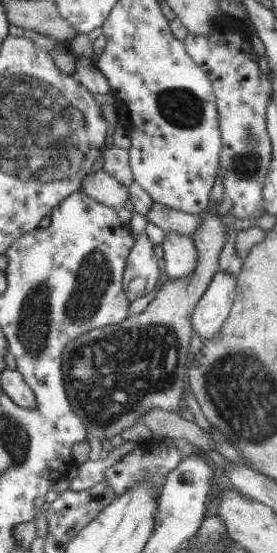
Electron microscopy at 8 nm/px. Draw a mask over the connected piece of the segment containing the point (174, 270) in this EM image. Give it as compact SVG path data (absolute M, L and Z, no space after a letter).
M167 233L163 239L163 251L165 272L170 279L187 278L199 262L199 251L195 249L193 235Z

